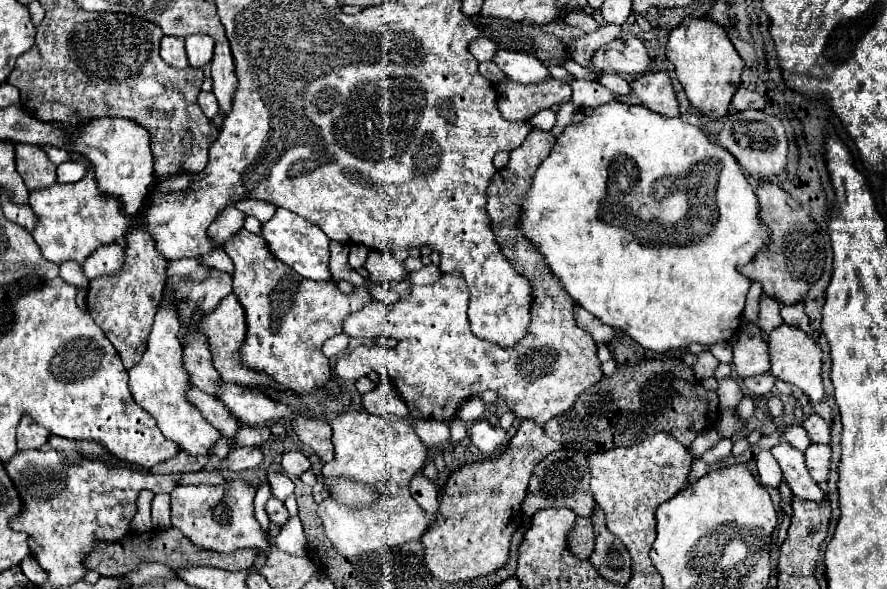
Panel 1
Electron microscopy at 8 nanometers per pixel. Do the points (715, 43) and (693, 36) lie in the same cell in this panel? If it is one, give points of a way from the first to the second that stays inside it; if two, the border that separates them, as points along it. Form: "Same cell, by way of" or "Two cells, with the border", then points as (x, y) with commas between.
Same cell, by way of (716, 35)

